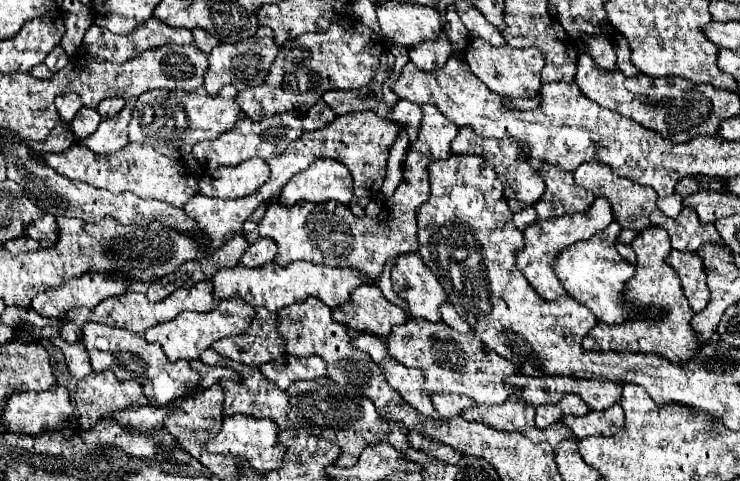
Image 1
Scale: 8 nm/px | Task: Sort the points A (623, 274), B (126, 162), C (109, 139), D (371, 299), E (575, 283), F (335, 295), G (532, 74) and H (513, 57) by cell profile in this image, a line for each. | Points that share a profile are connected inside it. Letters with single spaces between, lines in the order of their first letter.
A E
B
C
D
F
G H

